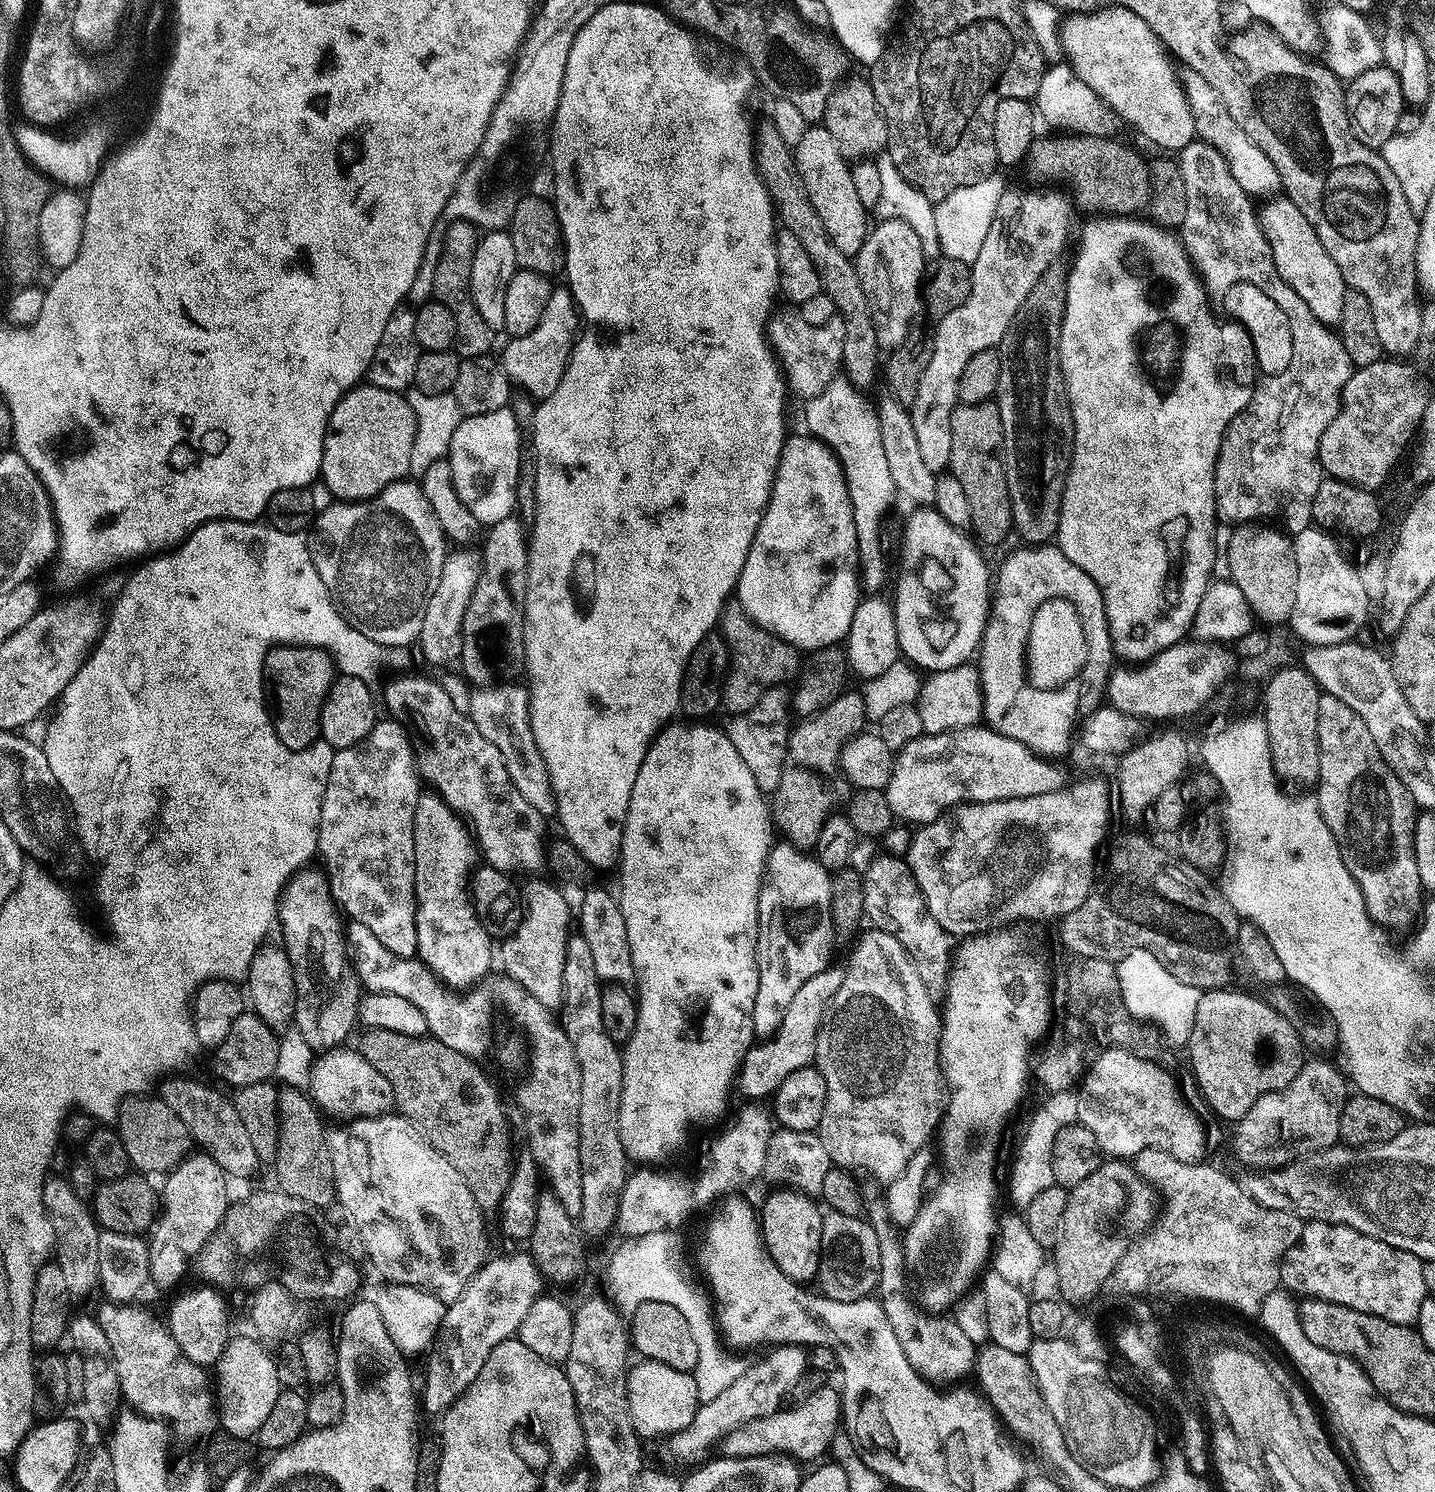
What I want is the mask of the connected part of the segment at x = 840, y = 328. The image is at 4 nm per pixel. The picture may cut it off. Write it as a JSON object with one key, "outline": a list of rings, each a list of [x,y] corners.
{"outline":[[[789,309],[769,317],[768,338],[791,391],[802,396],[802,399],[809,400],[822,394],[830,382],[841,373],[846,334],[845,320],[837,314],[822,327],[813,326],[802,318],[799,311]]]}

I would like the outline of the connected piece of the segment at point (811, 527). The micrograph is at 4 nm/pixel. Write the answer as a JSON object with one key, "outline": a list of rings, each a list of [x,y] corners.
{"outline":[[[808,434],[803,435],[789,435],[784,443],[784,449],[780,455],[780,466],[776,471],[776,478],[772,487],[772,496],[768,499],[768,506],[764,511],[760,528],[754,534],[754,542],[746,556],[746,566],[736,583],[734,596],[735,599],[740,599],[737,600],[739,607],[744,609],[746,615],[751,617],[756,624],[760,624],[768,631],[776,633],[783,643],[792,644],[795,648],[801,650],[815,650],[839,645],[847,637],[850,622],[854,622],[854,610],[860,605],[862,599],[862,581],[858,575],[860,555],[858,554],[858,538],[854,526],[854,510],[850,502],[848,484],[844,481],[844,472],[840,469],[840,461],[833,455],[831,448],[823,444],[821,440],[817,440]]]}

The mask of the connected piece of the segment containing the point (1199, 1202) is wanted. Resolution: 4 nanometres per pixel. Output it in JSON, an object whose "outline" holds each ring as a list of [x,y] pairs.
{"outline":[[[1143,1148],[1143,1150],[1135,1156],[1134,1167],[1136,1172],[1154,1188],[1158,1189],[1159,1193],[1163,1196],[1162,1220],[1164,1216],[1164,1222],[1160,1226],[1160,1232],[1153,1231],[1151,1234],[1148,1234],[1145,1238],[1145,1242],[1135,1249],[1134,1254],[1128,1255],[1128,1260],[1123,1259],[1120,1261],[1120,1265],[1118,1265],[1115,1270],[1119,1287],[1125,1287],[1131,1290],[1143,1289],[1146,1286],[1151,1286],[1152,1288],[1177,1288],[1182,1292],[1195,1293],[1196,1296],[1215,1297],[1216,1300],[1227,1300],[1229,1304],[1240,1305],[1244,1311],[1253,1312],[1256,1308],[1262,1310],[1262,1304],[1266,1302],[1268,1295],[1270,1295],[1271,1292],[1277,1291],[1278,1285],[1280,1284],[1280,1264],[1283,1262],[1285,1254],[1296,1244],[1299,1244],[1304,1234],[1305,1221],[1298,1219],[1292,1212],[1279,1212],[1278,1210],[1270,1210],[1269,1208],[1262,1207],[1259,1202],[1248,1195],[1247,1191],[1245,1191],[1241,1185],[1239,1188],[1222,1169],[1215,1168],[1214,1165],[1208,1163],[1209,1162],[1191,1164],[1190,1162],[1182,1162],[1178,1158],[1174,1158],[1174,1154],[1166,1154],[1166,1150],[1158,1150],[1157,1148]]]}

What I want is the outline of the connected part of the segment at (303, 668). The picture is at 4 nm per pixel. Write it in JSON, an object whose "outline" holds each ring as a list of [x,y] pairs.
{"outline":[[[278,644],[269,647],[262,656],[262,668],[266,673],[266,688],[272,691],[270,715],[282,746],[291,752],[307,752],[315,740],[321,739],[320,719],[322,706],[338,678],[336,661],[324,648],[301,644]]]}

